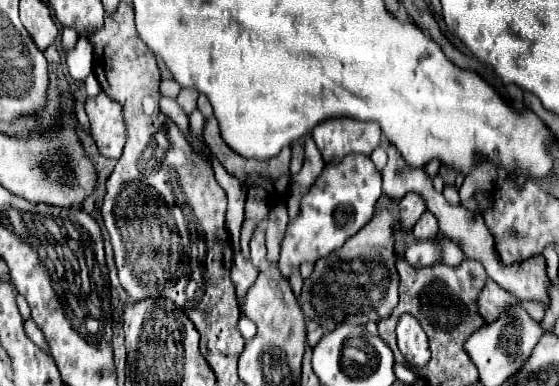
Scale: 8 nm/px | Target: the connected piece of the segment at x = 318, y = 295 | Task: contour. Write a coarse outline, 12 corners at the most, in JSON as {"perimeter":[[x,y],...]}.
{"perimeter":[[393,216],[317,260],[301,308],[325,330],[397,306]]}

